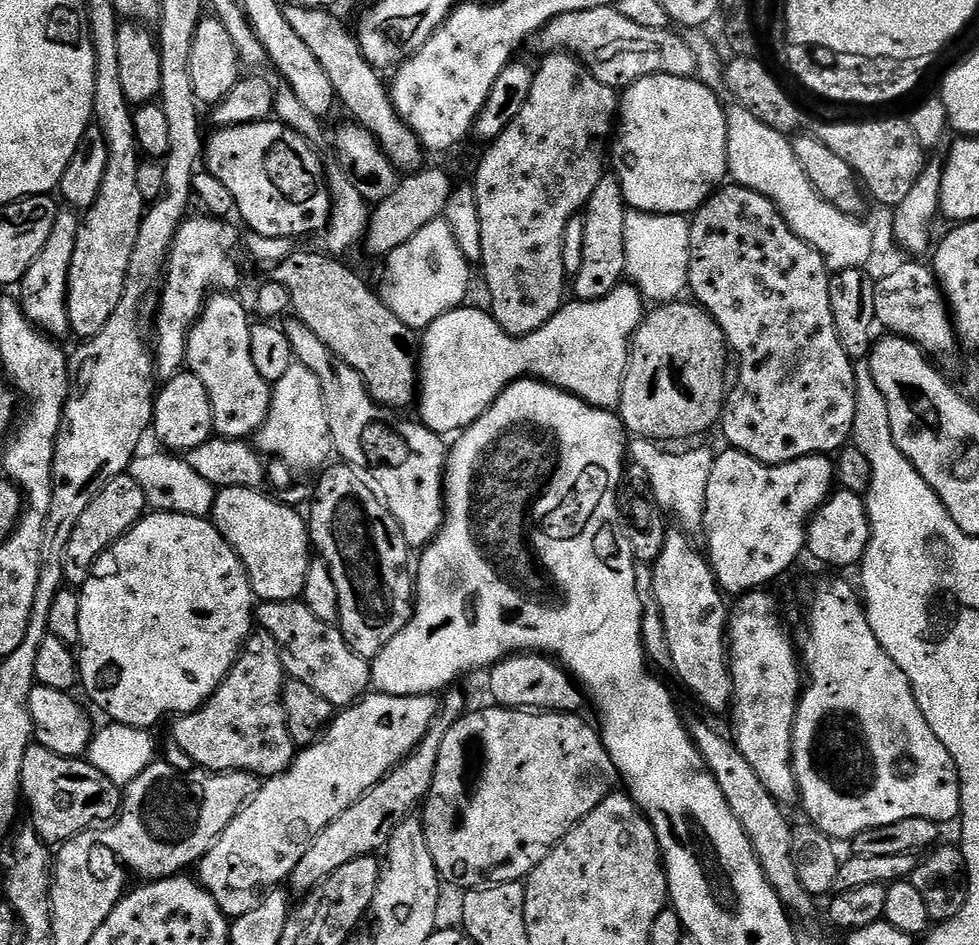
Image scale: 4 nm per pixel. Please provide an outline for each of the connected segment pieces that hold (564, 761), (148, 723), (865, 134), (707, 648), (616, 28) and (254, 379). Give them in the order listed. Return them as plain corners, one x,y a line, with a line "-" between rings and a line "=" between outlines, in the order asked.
491,707
484,708
481,712
469,711
459,720
455,720
450,730
446,730
446,738
442,738
442,750
438,750
438,766
434,774
434,782
422,805
426,846
430,846
430,858
434,858
434,866
440,872
441,881
448,883
449,880
450,883
457,884
460,890
523,881
544,861
546,854
550,854
550,850
554,850
554,846
558,846
558,842
562,842
562,838
566,838
566,834
570,834
570,830
574,830
574,826
578,826
578,822
582,822
586,814
590,814
590,810
594,810
605,798
612,795
614,791
612,783
618,780
612,755
609,754
603,740
600,739
599,731
593,725
591,728
586,721
579,720
581,718
579,715
=
153,511
137,522
120,541
113,544
103,556
98,557
92,576
83,581
79,589
80,609
78,610
78,680
88,691
88,696
108,715
109,721
125,724
131,728
155,729
155,724
163,716
175,717
177,714
198,710
218,690
218,686
230,674
248,637
254,631
254,597
252,584
248,581
248,571
238,558
235,550
228,545
226,538
216,529
211,519
203,516
187,516
177,512
=
907,119
820,124
814,128
814,134
856,171
856,178
866,189
867,195
871,199
873,196
880,204
900,204
902,198
910,194
926,163
926,150
918,138
914,138
914,130
=
669,531
664,549
651,565
653,572
652,596
658,602
662,622
665,626
665,638
669,646
672,668
677,671
689,690
712,712
729,711
732,702
732,670
730,667
730,649
726,639
729,609
724,608
725,597
722,595
712,566
703,555
696,553
696,548
683,531
=
609,6
581,12
563,12
540,29
538,41
545,48
545,53
571,52
592,71
598,82
617,90
626,90
647,76
696,76
694,52
683,35
672,31
671,27
649,30
646,26
638,26
630,22
630,18
625,18
615,6
=
218,292
208,297
204,309
188,335
186,342
186,368
201,379
206,386
206,394
210,394
212,407
212,430
215,435
226,440
248,440
255,437
266,422
272,406
273,385
258,370
254,370
254,358
250,354
250,334
253,317
244,309
242,301
232,292

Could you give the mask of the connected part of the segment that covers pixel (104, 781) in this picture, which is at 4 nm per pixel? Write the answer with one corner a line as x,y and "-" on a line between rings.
35,742
22,758
20,786
26,812
28,808
32,815
31,827
49,846
64,844
79,832
89,831
97,822
111,822
120,815
121,785
110,782
110,778
106,778
106,774
88,763
87,759
59,756

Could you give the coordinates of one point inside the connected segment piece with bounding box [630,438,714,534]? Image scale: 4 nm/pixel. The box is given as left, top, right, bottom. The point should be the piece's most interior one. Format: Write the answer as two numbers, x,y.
678,479

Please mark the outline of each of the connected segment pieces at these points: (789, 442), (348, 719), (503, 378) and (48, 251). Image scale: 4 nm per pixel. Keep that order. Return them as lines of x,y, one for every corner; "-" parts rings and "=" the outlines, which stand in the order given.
732,182
721,186
701,208
696,209
690,220
690,270
688,271
688,288
693,292
695,303
705,312
709,312
724,331
725,341
740,359
740,373
736,376
736,385
731,385
724,402
722,429
731,447
737,452
744,452
760,464
789,464
803,456
819,456
836,454
852,439
854,414
856,413
856,370
854,361
842,350
842,342
838,338
838,330
834,326
834,314
830,310
830,271
816,248
811,248
806,241
794,234
788,225
785,213
776,207
771,196
763,196
749,188
=
373,691
362,700
356,701
350,708
337,711
332,717
331,724
324,729
320,739
307,746
301,747
297,751
296,758
293,760
287,770
280,776
273,776
265,779
260,786
260,792
249,802
243,810
234,818
234,822
230,822
230,826
226,826
226,830
214,842
214,846
202,859
198,861
198,879
204,885
204,889
212,895
214,902
218,902
218,906
224,911
225,916
235,918
242,914
250,914
250,910
254,910
254,906
261,904
265,895
277,886
291,877
294,866
298,866
302,854
306,854
306,850
310,850
312,840
318,838
318,834
322,834
322,830
326,830
326,826
330,826
330,822
334,822
334,818
338,818
338,814
342,814
342,810
350,810
350,806
354,806
354,802
358,802
358,798
362,798
367,794
379,780
384,779
396,765
401,764
403,760
416,749
422,742
422,738
430,730
430,726
436,720
438,715
438,700
435,695
426,696
391,696
385,692
=
621,282
614,290
610,290
610,294
591,301
590,306
561,306
554,318
550,318
550,322
546,322
529,336
511,336
509,332
502,330
491,311
484,309
483,312
480,308
468,307
461,306
452,312
442,314
442,318
423,329
422,339
418,344
418,420
430,431
456,434
470,427
475,420
482,418
488,407
504,393
504,389
521,378
542,380
546,384
561,388
563,392
572,393
596,408
619,409
624,376
628,373
632,338
646,315
646,301
631,282
=
57,211
50,238
46,238
46,246
42,246
42,254
34,258
34,263
30,265
30,270
26,270
18,288
18,299
26,318
41,332
53,338
67,337
72,331
68,313
68,271
70,258
74,258
74,242
78,238
79,225
80,216
75,211

